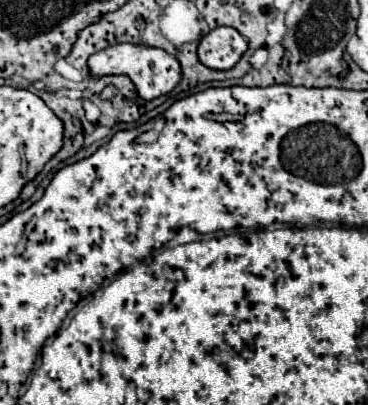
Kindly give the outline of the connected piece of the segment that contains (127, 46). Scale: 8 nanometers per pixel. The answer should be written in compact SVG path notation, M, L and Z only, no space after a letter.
M118 43L118 45L106 47L98 53L94 53L88 59L88 71L96 79L106 77L106 75L128 75L130 81L134 83L138 95L146 101L170 93L176 87L176 83L180 81L180 65L172 55L168 55L162 49L134 45L134 43Z

